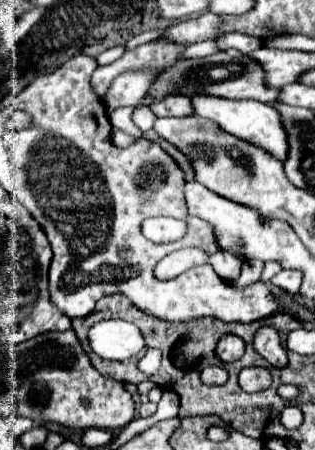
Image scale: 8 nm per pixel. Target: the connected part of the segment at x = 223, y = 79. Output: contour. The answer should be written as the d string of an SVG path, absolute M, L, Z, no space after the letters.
M218 52L206 58L192 58L192 60L176 60L172 66L168 66L156 84L152 84L150 96L142 104L150 104L150 98L166 96L166 94L186 94L192 96L192 92L208 92L214 96L224 98L254 98L260 102L274 102L280 96L280 88L272 88L266 84L264 68L260 62L256 62L252 56L230 56L226 52Z

